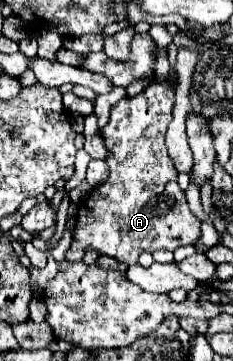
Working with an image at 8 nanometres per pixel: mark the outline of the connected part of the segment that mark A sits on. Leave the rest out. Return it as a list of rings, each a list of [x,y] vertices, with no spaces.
[[[150,83],[140,95],[136,97],[124,97],[116,105],[112,105],[110,121],[102,131],[104,143],[110,151],[110,157],[106,159],[110,177],[106,183],[98,185],[90,201],[84,203],[78,217],[76,217],[76,229],[74,229],[74,241],[70,249],[66,251],[66,261],[82,261],[84,253],[88,249],[96,249],[98,253],[112,255],[120,259],[126,265],[136,265],[142,251],[154,253],[158,249],[174,251],[184,245],[194,245],[200,237],[200,221],[192,215],[186,203],[184,191],[180,191],[176,181],[176,167],[168,155],[164,137],[168,123],[172,121],[172,109],[174,109],[174,87],[172,83]]]

